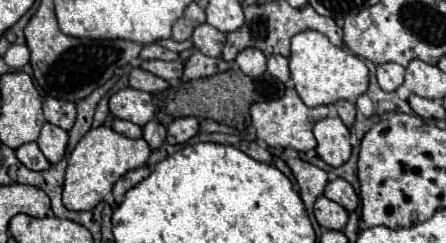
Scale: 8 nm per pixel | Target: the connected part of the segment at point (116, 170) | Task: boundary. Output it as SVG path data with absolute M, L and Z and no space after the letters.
M106 125L90 129L90 133L86 133L82 141L78 141L76 149L68 159L64 193L62 193L64 207L72 211L94 209L98 203L104 201L108 193L112 193L114 183L128 171L142 167L148 161L148 155L150 155L150 145L144 139L128 139Z

